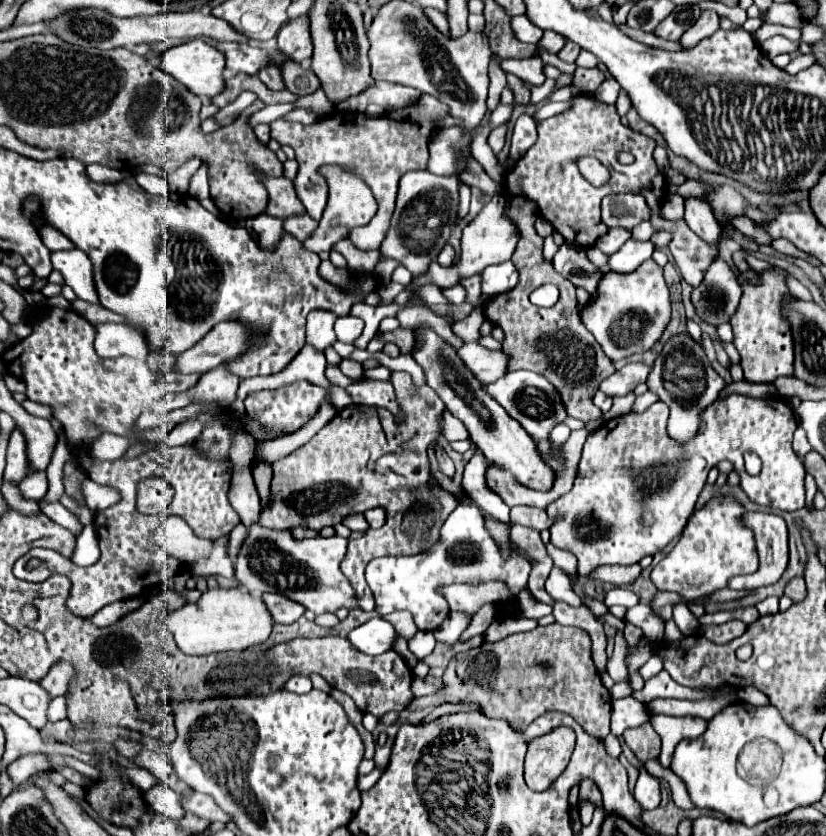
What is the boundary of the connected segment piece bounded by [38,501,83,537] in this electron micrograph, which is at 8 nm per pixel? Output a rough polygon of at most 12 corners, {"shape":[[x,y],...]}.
{"shape":[[38,501],[42,513],[75,537],[83,525],[60,502]]}

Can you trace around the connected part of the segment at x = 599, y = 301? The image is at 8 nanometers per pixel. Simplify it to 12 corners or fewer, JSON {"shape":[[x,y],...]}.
{"shape":[[652,259],[606,273],[582,323],[612,361],[662,337],[670,291]]}

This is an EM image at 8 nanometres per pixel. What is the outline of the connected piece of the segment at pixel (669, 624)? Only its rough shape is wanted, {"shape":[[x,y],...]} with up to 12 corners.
{"shape":[[671,619],[666,621],[662,641],[682,641],[684,635]]}

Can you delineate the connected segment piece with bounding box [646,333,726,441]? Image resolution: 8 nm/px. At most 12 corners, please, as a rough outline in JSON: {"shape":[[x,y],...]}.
{"shape":[[688,333],[664,343],[646,385],[670,437],[698,433],[726,381]]}

